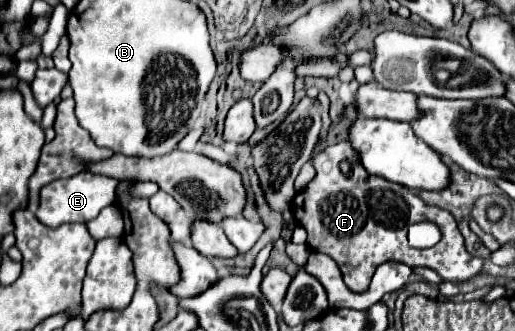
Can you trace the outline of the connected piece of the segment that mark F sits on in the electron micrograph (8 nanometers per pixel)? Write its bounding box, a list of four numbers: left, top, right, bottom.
[292,140,482,292]

